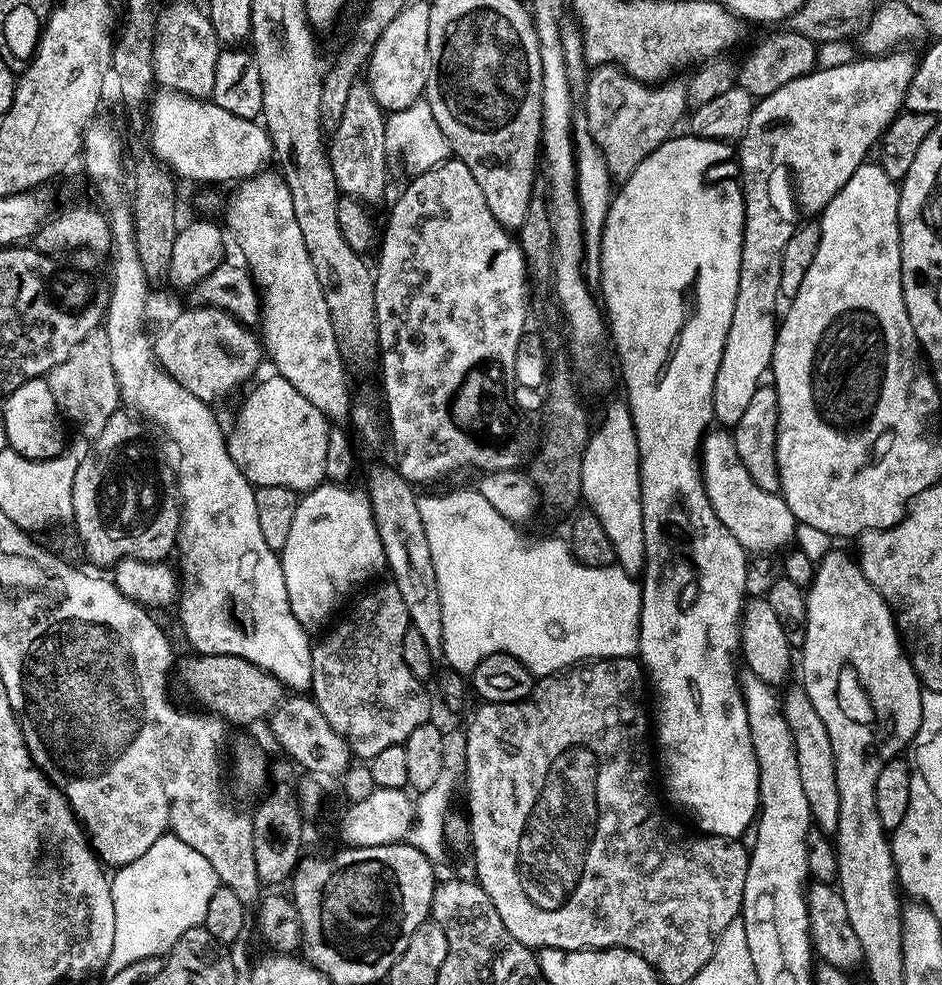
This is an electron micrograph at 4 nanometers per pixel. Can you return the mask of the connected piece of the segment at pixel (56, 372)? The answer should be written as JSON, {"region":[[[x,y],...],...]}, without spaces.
{"region":[[[104,326],[86,334],[86,338],[82,338],[82,342],[70,350],[65,360],[48,371],[46,379],[50,394],[54,394],[56,407],[69,421],[72,419],[88,438],[96,437],[110,416],[121,407],[118,379],[110,364],[110,340]]]}

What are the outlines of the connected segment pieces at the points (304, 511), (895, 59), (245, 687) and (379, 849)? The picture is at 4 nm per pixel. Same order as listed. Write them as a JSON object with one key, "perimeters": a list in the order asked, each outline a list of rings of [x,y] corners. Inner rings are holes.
{"perimeters":[[[[325,482],[303,493],[294,510],[294,522],[290,522],[290,538],[286,538],[286,546],[278,554],[290,610],[307,630],[323,629],[329,623],[328,615],[347,592],[355,593],[376,578],[371,576],[383,573],[386,568],[382,538],[378,538],[372,517],[372,503],[367,495],[359,496],[348,488]]],[[[893,50],[882,56],[859,58],[849,64],[813,70],[802,78],[794,78],[794,82],[786,82],[786,86],[774,90],[773,94],[761,97],[753,107],[750,122],[736,150],[744,200],[742,262],[737,302],[726,335],[722,362],[714,380],[713,414],[717,425],[732,426],[728,424],[738,423],[747,414],[760,388],[760,379],[763,376],[765,379],[771,369],[778,327],[776,300],[781,299],[782,250],[786,243],[801,222],[817,217],[836,197],[838,190],[846,186],[854,170],[869,159],[868,152],[877,145],[884,129],[891,126],[904,108],[904,99],[916,73],[918,60],[915,55],[912,57],[902,51]]],[[[214,653],[212,656],[189,654],[184,661],[177,663],[174,668],[174,676],[180,679],[180,684],[201,704],[203,711],[208,714],[215,714],[221,721],[232,724],[252,724],[255,720],[269,717],[285,699],[286,691],[280,685],[281,677],[273,674],[265,668],[259,668],[254,662],[247,661],[246,658],[227,656],[226,654]]],[[[406,842],[341,849],[332,854],[338,870],[334,870],[334,876],[328,874],[320,892],[318,908],[324,908],[318,926],[320,938],[324,944],[342,944],[342,958],[358,956],[364,966],[388,958],[397,960],[412,937],[406,932],[406,904],[396,872],[398,866],[406,864]]]]}

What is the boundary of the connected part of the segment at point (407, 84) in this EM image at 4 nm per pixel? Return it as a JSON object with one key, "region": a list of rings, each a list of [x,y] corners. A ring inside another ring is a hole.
{"region":[[[409,3],[408,7],[390,22],[373,46],[372,56],[366,67],[366,82],[380,107],[389,113],[400,112],[417,103],[429,87],[433,57],[428,54],[427,14],[427,3]]]}

